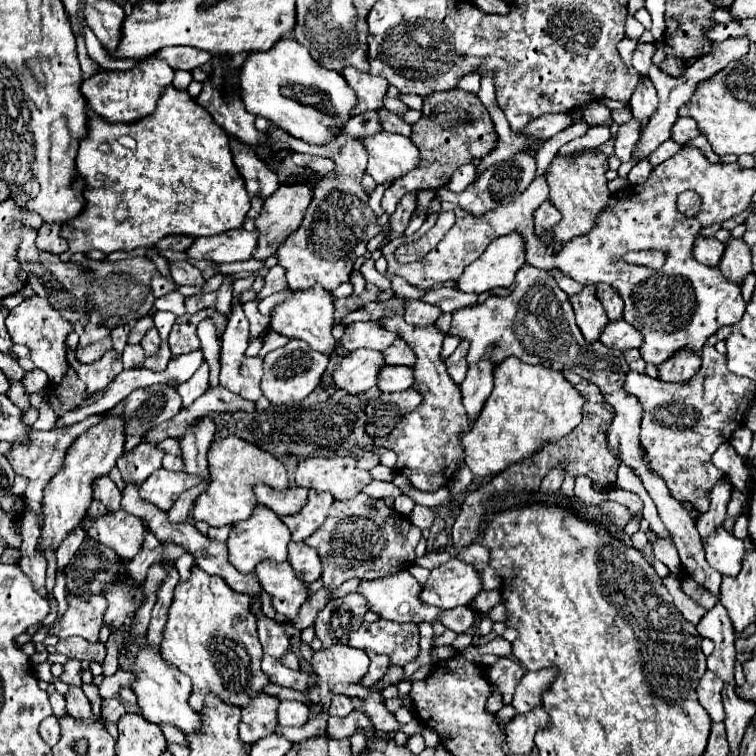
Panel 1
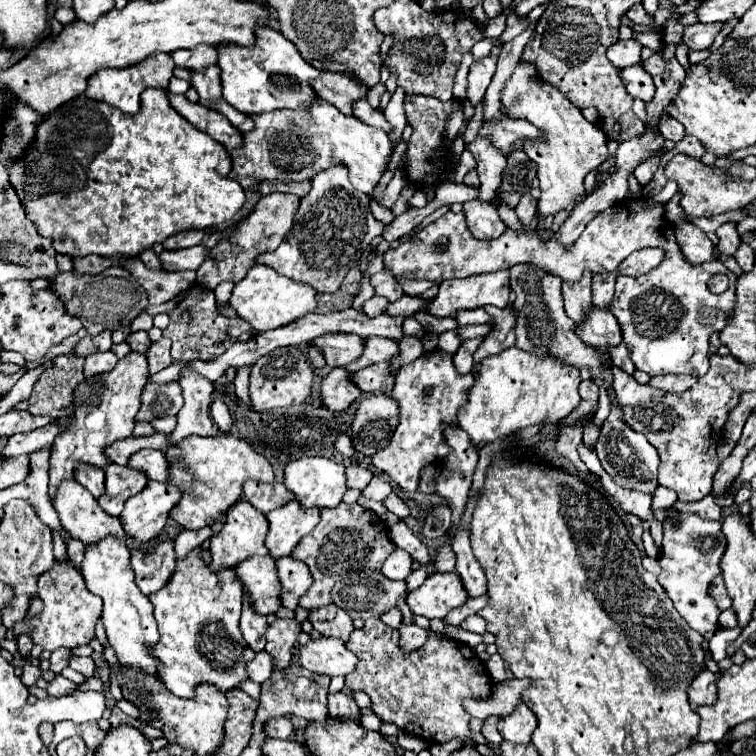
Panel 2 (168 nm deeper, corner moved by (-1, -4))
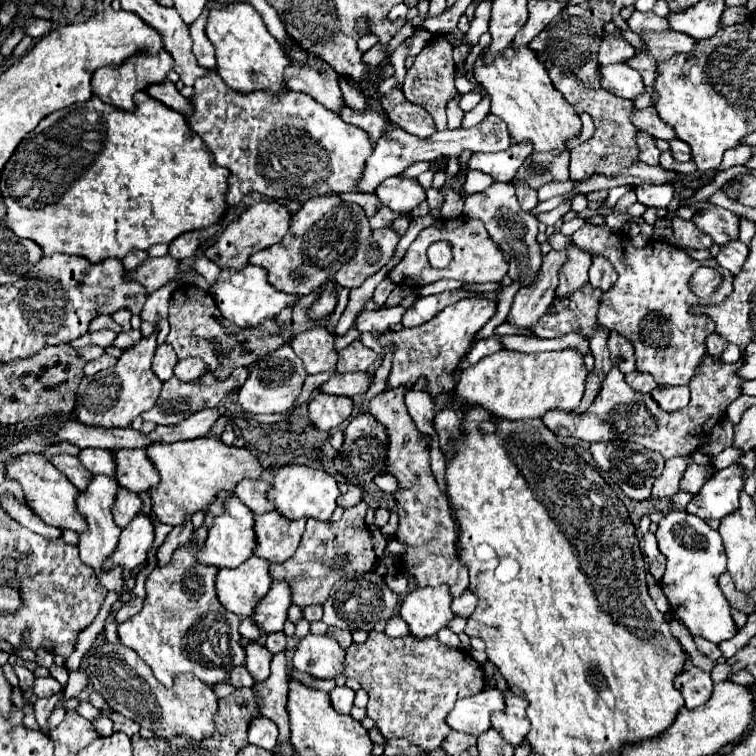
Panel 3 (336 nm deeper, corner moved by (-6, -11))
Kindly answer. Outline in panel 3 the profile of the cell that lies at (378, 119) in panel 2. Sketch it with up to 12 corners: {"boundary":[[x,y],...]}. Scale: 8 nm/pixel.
{"boundary":[[340,78],[340,88],[344,92],[344,102],[354,112],[366,110],[366,100]]}

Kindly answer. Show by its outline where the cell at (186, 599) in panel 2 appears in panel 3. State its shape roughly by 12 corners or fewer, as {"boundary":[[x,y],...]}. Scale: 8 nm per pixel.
{"boundary":[[196,544],[146,580],[118,626],[166,686],[224,684],[244,664],[240,618]]}

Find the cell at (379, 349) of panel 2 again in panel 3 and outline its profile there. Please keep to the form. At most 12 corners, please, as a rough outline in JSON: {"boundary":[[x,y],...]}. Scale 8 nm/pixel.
{"boundary":[[356,340],[340,350],[340,374],[368,370],[380,354]]}

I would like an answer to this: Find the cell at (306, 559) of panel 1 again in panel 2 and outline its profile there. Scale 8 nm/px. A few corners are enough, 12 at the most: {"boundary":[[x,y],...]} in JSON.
{"boundary":[[277,559],[283,607],[295,609],[313,583],[305,563]]}

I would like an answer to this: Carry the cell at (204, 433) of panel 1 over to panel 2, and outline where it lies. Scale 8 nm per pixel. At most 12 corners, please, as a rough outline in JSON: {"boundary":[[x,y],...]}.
{"boundary":[[191,369],[179,385],[185,405],[171,445],[189,435],[217,435],[209,415],[215,385]]}

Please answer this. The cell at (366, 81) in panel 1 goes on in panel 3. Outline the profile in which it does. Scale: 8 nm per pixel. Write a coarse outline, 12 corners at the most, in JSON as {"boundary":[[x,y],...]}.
{"boundary":[[316,58],[292,60],[288,90],[336,114],[346,106],[340,76]]}

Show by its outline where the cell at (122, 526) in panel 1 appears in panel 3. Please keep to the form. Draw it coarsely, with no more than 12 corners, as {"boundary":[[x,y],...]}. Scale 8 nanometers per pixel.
{"boundary":[[26,452],[8,476],[28,506],[50,526],[86,532],[78,488]]}

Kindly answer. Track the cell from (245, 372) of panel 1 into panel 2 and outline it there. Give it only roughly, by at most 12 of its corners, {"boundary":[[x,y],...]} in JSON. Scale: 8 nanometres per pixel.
{"boundary":[[233,283],[217,285],[215,295],[219,305],[229,305]]}

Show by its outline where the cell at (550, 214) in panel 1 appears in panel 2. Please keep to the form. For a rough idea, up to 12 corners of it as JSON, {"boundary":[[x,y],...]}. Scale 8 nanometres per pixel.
{"boundary":[[529,191],[521,195],[515,211],[525,225],[537,215],[537,201]]}

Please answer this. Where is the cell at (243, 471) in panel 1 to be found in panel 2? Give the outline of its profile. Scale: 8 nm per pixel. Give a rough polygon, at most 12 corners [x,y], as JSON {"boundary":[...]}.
{"boundary":[[233,435],[165,451],[181,501],[169,517],[211,525],[271,463]]}

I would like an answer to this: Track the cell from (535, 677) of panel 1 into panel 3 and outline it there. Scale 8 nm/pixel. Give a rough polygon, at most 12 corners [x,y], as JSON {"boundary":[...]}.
{"boundary":[[490,688],[458,700],[448,714],[456,732],[480,736],[504,708],[504,692]]}

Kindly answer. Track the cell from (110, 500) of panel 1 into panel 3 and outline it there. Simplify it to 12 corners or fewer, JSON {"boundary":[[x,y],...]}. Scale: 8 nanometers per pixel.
{"boundary":[[60,454],[52,458],[62,474],[80,492],[88,488],[92,472],[78,456]]}

